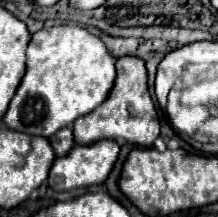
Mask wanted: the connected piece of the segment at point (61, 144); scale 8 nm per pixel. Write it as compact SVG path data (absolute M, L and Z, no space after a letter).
M61 128L61 132L55 132L51 138L49 138L53 150L55 150L55 156L65 156L71 148L73 148L73 128Z

